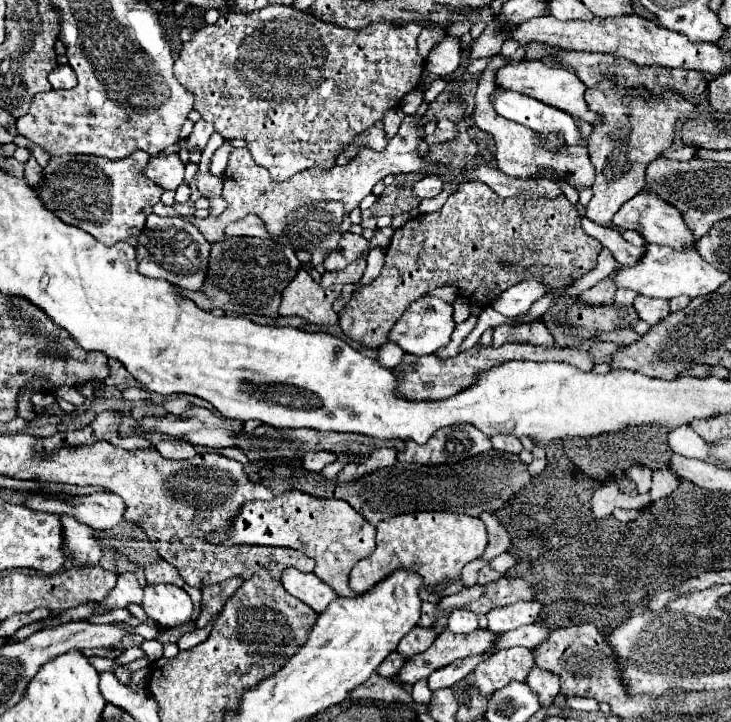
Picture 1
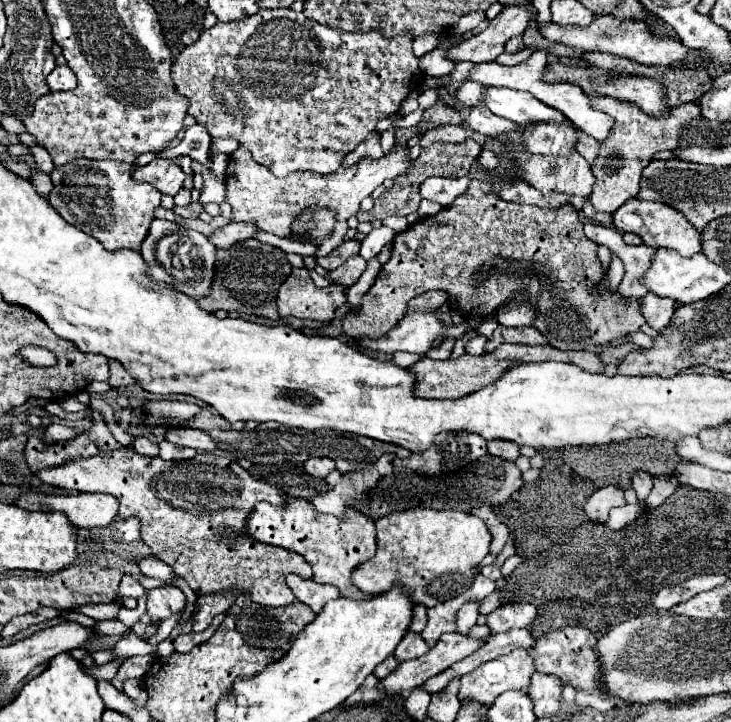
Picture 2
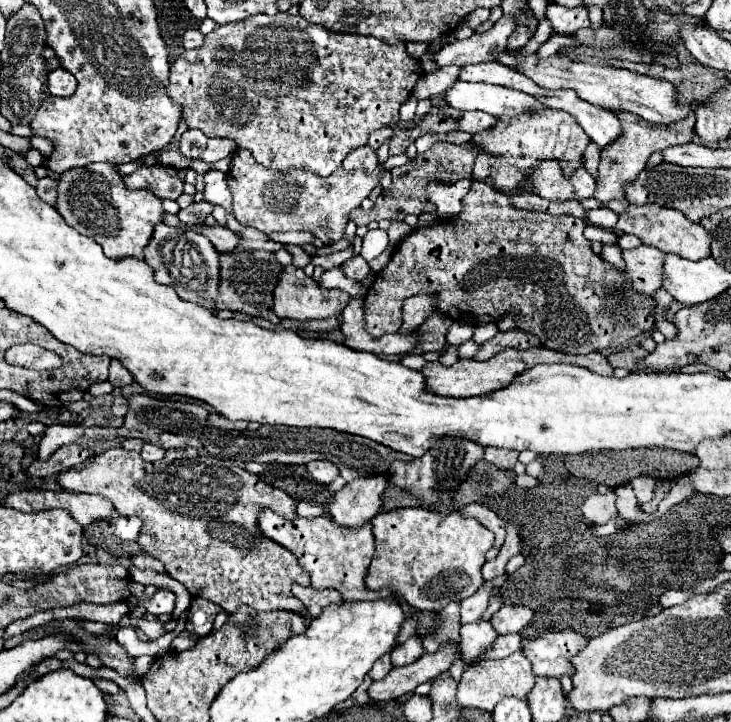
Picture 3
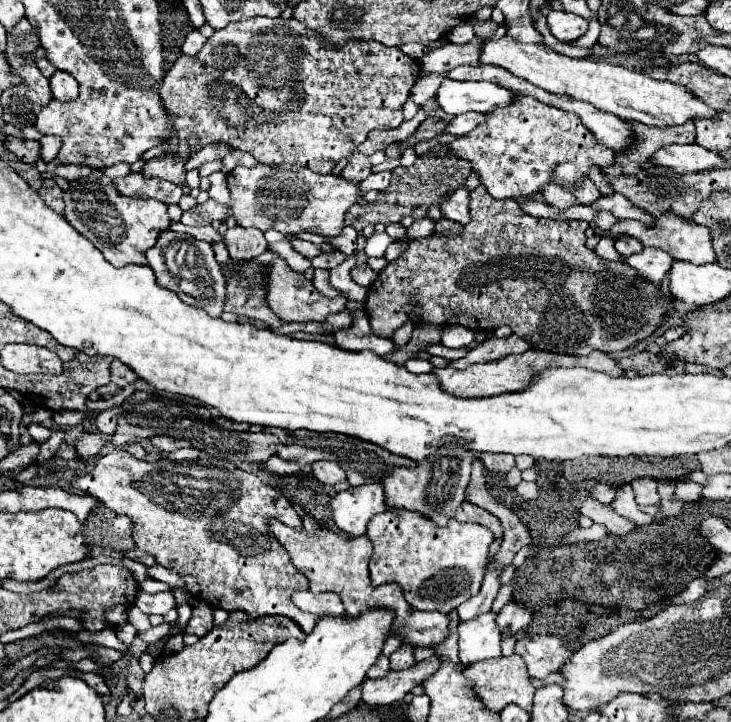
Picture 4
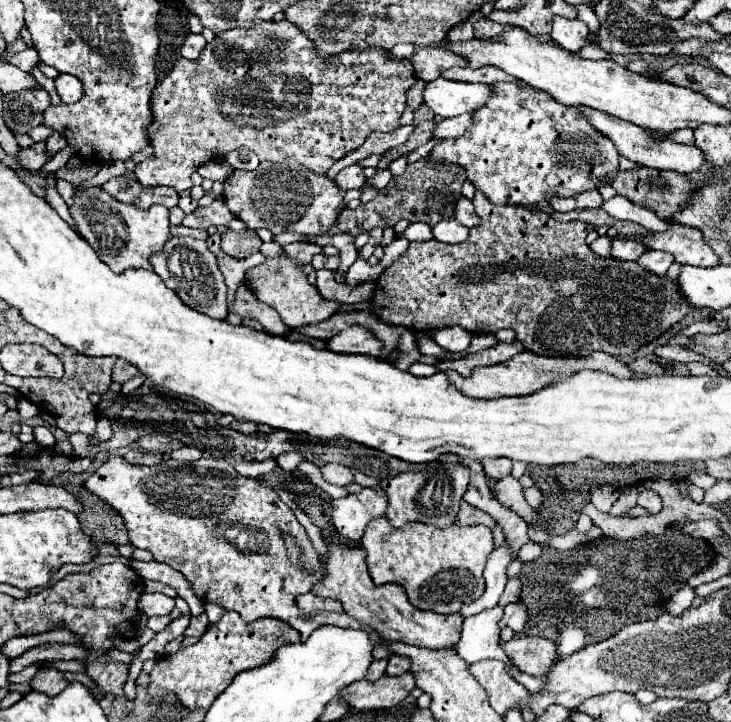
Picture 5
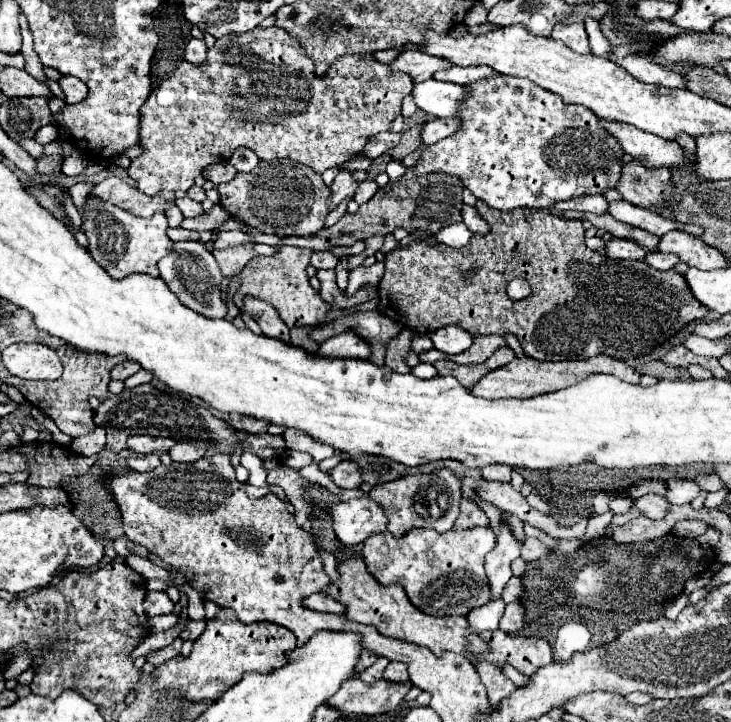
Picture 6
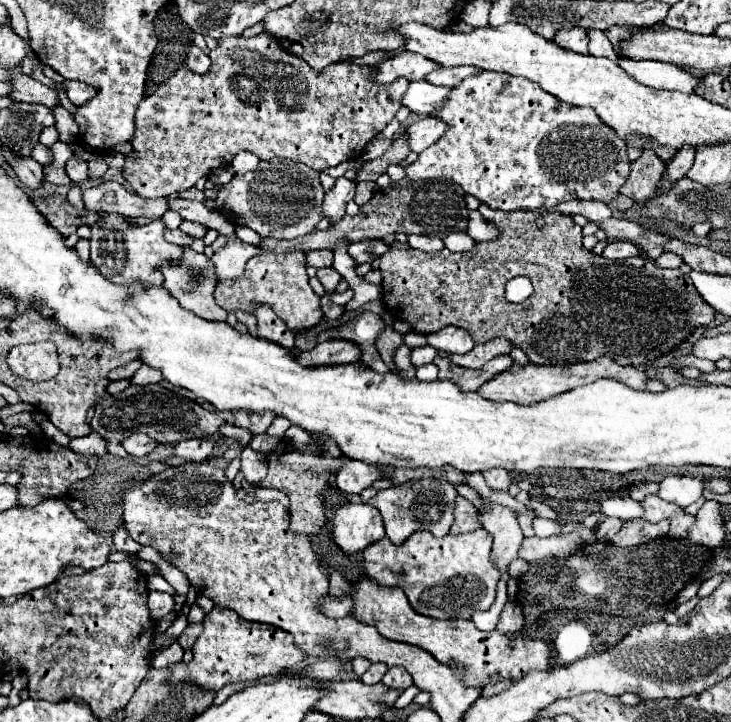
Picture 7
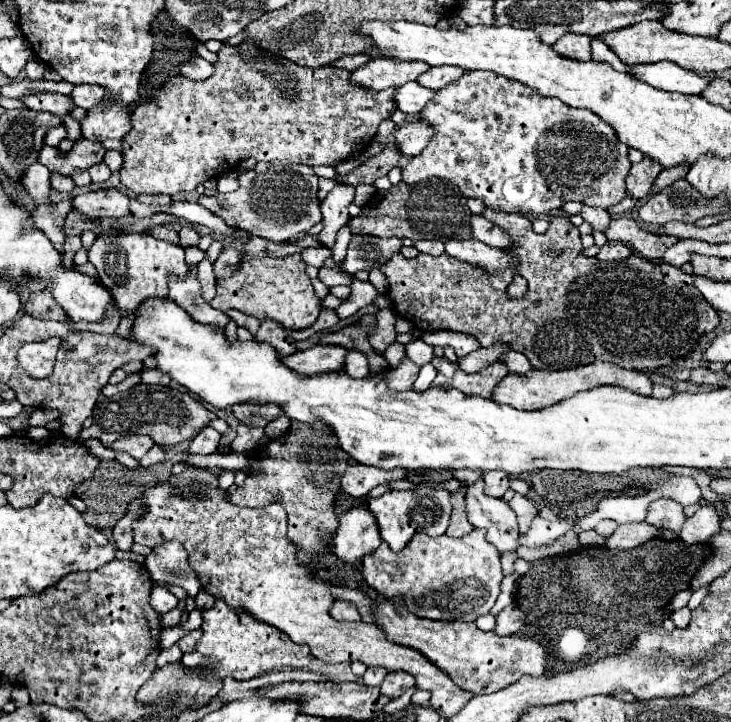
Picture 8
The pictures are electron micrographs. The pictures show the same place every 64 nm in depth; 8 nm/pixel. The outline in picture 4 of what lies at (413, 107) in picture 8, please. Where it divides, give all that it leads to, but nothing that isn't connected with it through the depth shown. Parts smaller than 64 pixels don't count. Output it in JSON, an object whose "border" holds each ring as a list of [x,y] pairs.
{"border":[[[448,78],[442,82],[436,98],[444,112],[456,116],[462,112],[488,114],[496,108],[508,108],[516,94],[492,82],[460,82]]]}

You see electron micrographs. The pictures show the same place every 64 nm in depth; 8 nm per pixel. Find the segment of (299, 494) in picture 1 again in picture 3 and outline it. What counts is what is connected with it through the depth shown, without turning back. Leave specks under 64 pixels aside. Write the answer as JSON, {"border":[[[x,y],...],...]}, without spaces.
{"border":[[[262,508],[258,516],[258,528],[266,538],[288,548],[300,560],[312,578],[312,586],[318,590],[336,588],[344,600],[378,600],[396,596],[392,592],[372,592],[364,588],[364,572],[374,556],[374,534],[370,522],[360,528],[346,528],[336,524],[330,516],[302,518],[296,514],[296,518],[288,520],[270,508]]]}

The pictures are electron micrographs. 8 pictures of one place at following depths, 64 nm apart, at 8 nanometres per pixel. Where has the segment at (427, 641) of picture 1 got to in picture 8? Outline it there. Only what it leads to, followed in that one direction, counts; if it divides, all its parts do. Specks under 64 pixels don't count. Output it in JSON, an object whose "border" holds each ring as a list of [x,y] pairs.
{"border":[[[396,670],[396,672],[388,672],[380,690],[382,694],[390,696],[390,698],[398,698],[404,690],[408,690],[410,686],[414,686],[414,678],[408,672]]]}

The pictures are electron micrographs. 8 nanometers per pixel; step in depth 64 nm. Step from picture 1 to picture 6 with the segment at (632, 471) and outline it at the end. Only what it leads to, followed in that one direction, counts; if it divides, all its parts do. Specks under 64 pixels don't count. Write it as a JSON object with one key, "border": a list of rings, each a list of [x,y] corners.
{"border":[[[646,494],[646,496],[638,498],[636,504],[638,504],[638,508],[642,510],[642,514],[650,516],[652,520],[660,520],[660,518],[664,518],[666,512],[668,512],[668,502],[666,502],[666,498],[660,496],[660,494]]]}

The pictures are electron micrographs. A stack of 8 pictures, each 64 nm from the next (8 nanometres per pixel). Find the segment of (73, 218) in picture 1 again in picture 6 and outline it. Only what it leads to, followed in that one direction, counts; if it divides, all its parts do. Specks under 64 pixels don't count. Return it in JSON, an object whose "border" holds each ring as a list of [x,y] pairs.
{"border":[[[86,196],[84,200],[84,220],[82,230],[88,238],[88,250],[92,258],[106,268],[114,278],[124,278],[132,272],[146,272],[158,276],[158,260],[172,250],[172,240],[168,238],[168,220],[164,212],[156,212],[152,218],[142,218],[124,208],[108,204],[98,196]]]}

